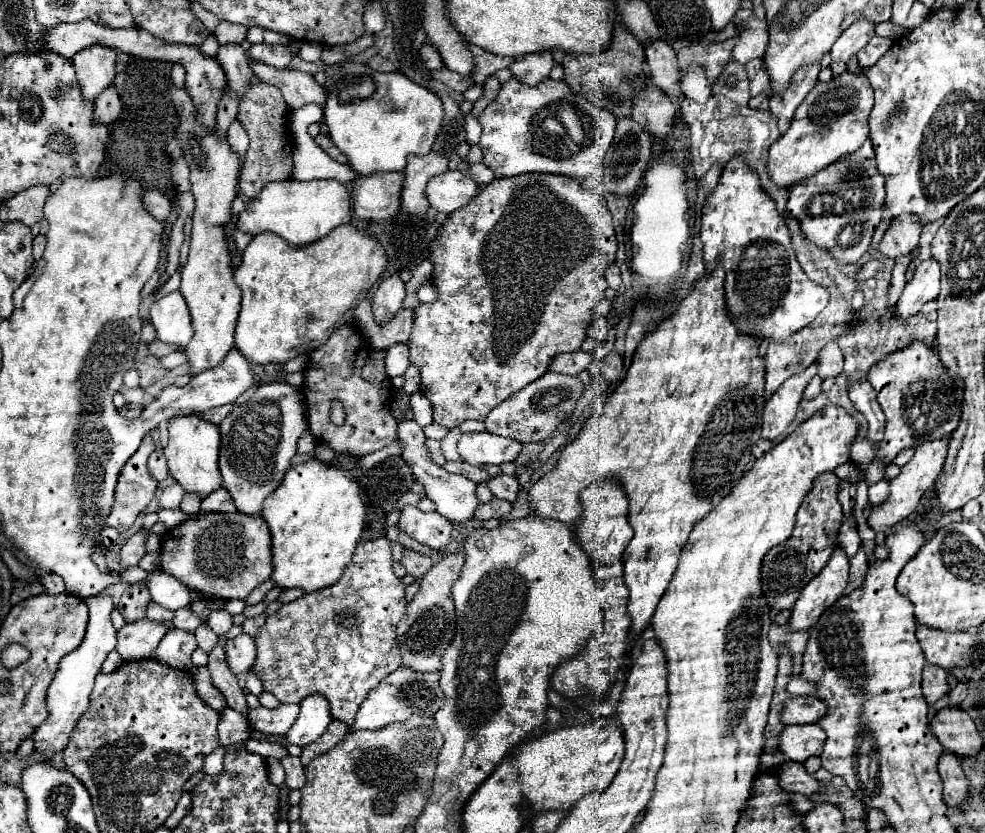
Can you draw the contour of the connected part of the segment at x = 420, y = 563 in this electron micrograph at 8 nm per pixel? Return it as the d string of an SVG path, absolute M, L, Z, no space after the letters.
M405 548L403 556L401 556L401 564L407 570L407 574L411 574L413 578L421 578L433 566L433 560L429 556L425 556L425 554L419 554L415 550Z

